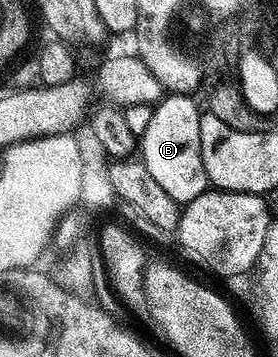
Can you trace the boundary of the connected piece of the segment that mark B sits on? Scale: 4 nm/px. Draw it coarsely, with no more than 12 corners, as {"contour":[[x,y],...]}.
{"contour":[[188,94],[153,107],[138,144],[181,206],[210,188],[202,108]]}

